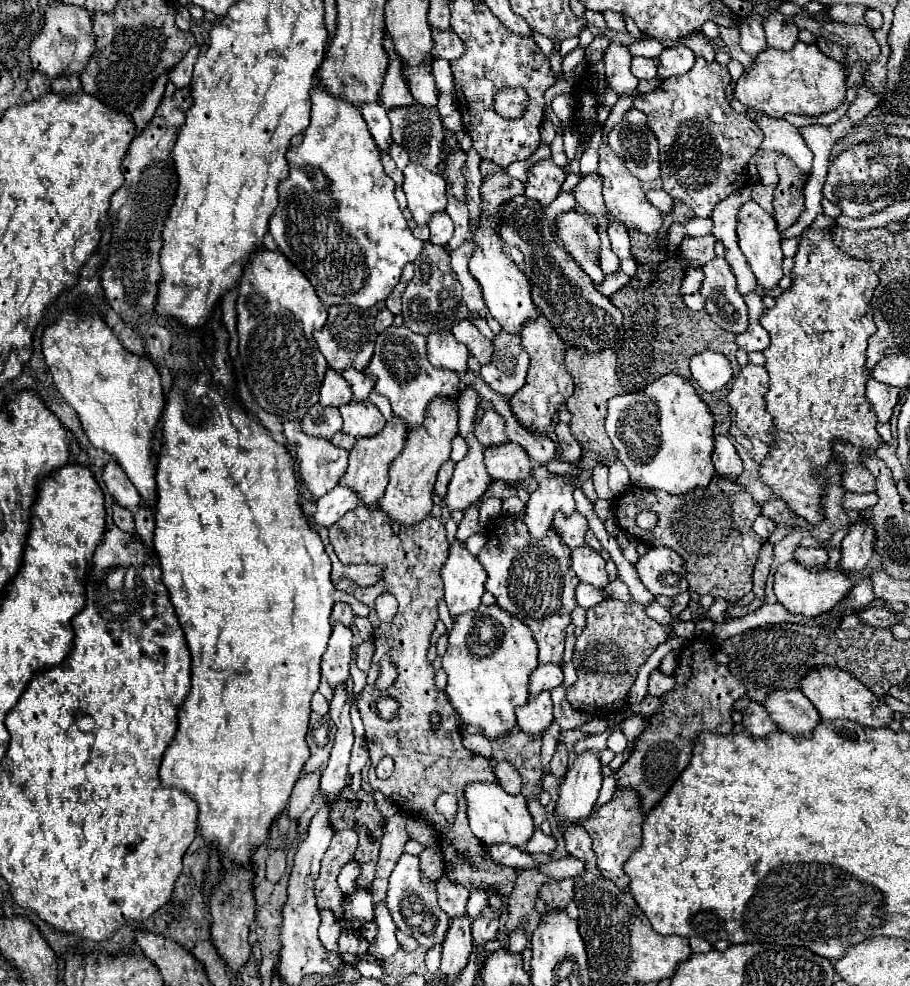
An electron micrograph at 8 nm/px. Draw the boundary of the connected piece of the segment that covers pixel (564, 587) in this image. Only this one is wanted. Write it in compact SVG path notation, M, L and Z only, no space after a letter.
M525 508L515 516L499 516L499 520L489 522L485 526L487 542L477 558L489 574L485 590L495 596L501 608L531 628L539 646L539 662L559 664L563 658L565 628L571 624L571 612L577 604L575 588L579 580L571 568L571 550L563 544L555 528L551 526L543 538L535 540L531 538L523 516Z

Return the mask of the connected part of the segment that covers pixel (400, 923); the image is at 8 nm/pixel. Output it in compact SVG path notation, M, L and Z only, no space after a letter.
M403 854L399 858L399 862L389 878L387 908L393 916L393 924L407 936L413 936L421 946L431 948L433 944L441 944L445 940L445 932L449 928L449 918L445 912L441 912L441 908L437 904L437 892L433 892L433 888L429 888L429 880L425 882L421 868L417 868L417 856Z

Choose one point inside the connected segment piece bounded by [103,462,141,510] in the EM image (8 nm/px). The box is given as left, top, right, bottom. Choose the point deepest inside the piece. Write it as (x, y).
(118, 485)

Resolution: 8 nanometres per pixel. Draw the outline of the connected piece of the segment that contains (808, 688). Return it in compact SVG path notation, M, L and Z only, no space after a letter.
M833 666L817 668L817 672L811 672L801 680L799 688L819 710L823 720L849 718L863 726L887 726L893 720L893 710L885 702L877 700L877 696L865 684L861 684L853 674L841 668L833 668Z

